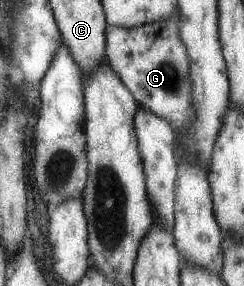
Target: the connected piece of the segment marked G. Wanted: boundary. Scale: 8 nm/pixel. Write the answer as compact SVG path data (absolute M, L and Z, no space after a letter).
M179 16L167 21L157 20L149 25L134 28L105 26L105 58L109 67L118 75L122 84L131 92L138 106L167 120L179 137L179 130L193 119L194 111L190 106L191 86L188 76L186 49L178 38L177 22Z

